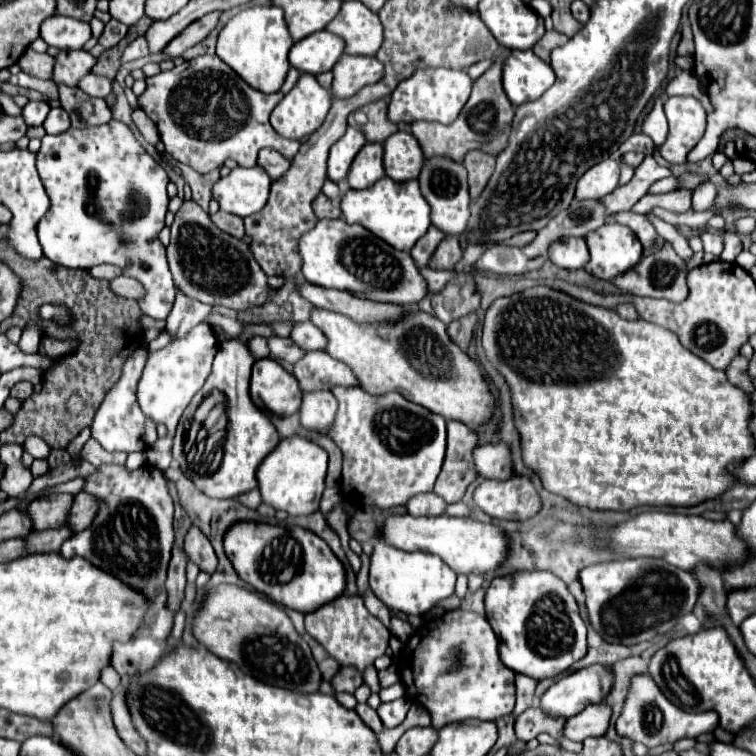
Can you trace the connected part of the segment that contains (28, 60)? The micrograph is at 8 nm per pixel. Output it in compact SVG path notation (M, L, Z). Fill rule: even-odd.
M27 48L25 50L25 54L19 58L19 68L23 70L23 72L27 72L27 74L35 74L37 78L45 78L45 80L49 80L53 74L53 64L55 64L55 60L53 60L53 56L49 56L49 54L37 54L37 52L33 52L31 48Z

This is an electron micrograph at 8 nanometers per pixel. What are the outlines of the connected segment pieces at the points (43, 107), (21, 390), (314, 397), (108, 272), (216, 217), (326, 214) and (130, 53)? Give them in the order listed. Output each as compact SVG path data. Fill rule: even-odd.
M27 102L23 108L23 118L29 126L41 126L49 114L49 104L47 102Z
M19 382L19 384L15 384L15 386L11 388L11 396L17 398L17 400L25 400L25 398L29 398L31 394L33 394L31 382Z
M329 390L323 392L305 392L303 406L299 410L301 426L315 432L325 432L333 422L337 410L337 400Z
M103 264L103 266L93 266L93 268L89 270L89 274L91 274L91 276L95 276L95 278L105 278L105 280L111 280L111 278L119 276L119 274L121 274L121 270L119 270L119 268L115 268L115 266Z
M219 210L217 214L213 214L213 216L211 216L211 220L213 220L213 224L215 224L217 228L221 228L223 232L227 232L227 234L235 236L237 240L243 240L243 238L245 238L243 218L235 216L235 214L227 214L227 212Z
M319 194L313 200L313 210L315 210L317 218L339 218L341 216L341 210L335 208L333 202L325 194Z
M139 36L139 38L135 38L135 40L125 48L125 52L123 52L123 56L121 56L121 64L133 62L133 60L143 58L143 56L147 56L147 54L149 54L149 50L147 50L147 42L145 42L143 36Z

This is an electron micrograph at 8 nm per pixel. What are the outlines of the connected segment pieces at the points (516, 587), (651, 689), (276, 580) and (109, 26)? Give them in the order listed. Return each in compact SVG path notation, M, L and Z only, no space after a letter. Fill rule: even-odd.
M533 570L533 572L515 572L509 576L495 578L485 594L485 612L487 620L499 640L501 662L513 672L531 676L535 680L555 678L565 672L573 662L581 660L587 652L587 626L579 616L577 602L567 590L567 584L551 572Z
M645 672L631 678L629 692L623 702L623 710L615 722L615 730L619 736L625 736L633 742L641 742L647 748L655 748L659 744L673 744L681 738L697 738L699 734L713 732L717 728L717 722L719 722L719 716L715 712L691 714L671 704L663 696L663 692L659 692L659 686L655 684L655 680L651 680L651 676Z
M239 522L233 524L233 528L225 534L223 540L225 554L235 564L235 570L239 576L251 584L257 592L263 592L273 602L297 610L297 612L315 612L315 608L339 598L339 594L345 592L347 586L347 574L339 558L331 552L325 540L321 540L317 534L301 528L301 526L269 526L269 524L257 524L257 522Z
M109 20L109 22L105 24L105 30L103 30L101 38L99 38L99 44L101 44L103 48L113 48L119 40L125 38L125 34L127 34L127 26L125 26L125 24L121 24L121 22L117 22L117 20Z

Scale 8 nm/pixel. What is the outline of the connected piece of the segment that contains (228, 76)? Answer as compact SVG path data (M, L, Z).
M203 54L197 60L147 78L147 90L139 96L139 108L155 122L167 156L189 164L197 172L211 172L227 158L245 168L255 166L257 152L265 146L275 148L289 160L297 154L301 144L279 136L269 124L269 114L281 98L281 92L263 94L251 88L219 56Z

